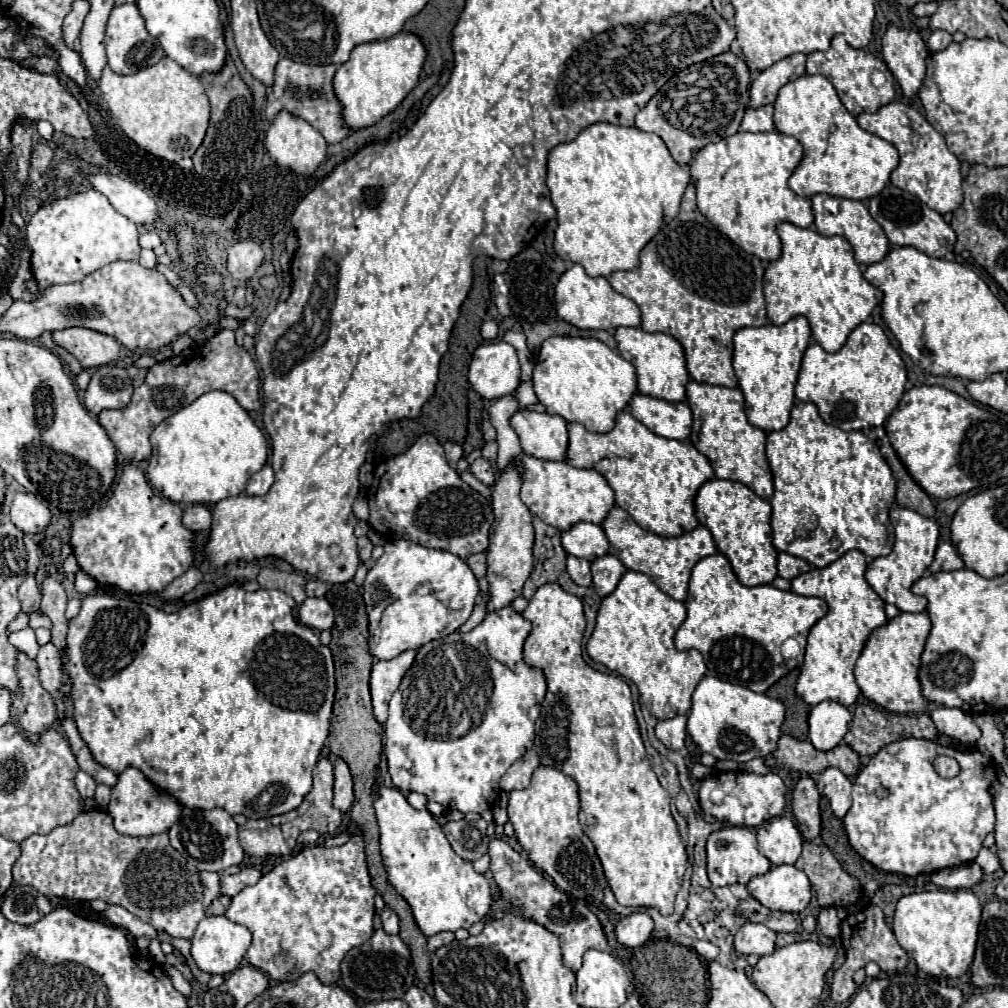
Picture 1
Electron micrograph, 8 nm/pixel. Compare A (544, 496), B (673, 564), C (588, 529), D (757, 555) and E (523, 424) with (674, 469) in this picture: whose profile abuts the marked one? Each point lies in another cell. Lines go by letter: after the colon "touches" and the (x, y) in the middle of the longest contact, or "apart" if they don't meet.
A: touches (599, 473)
B: touches (647, 529)
C: apart
D: touches (694, 499)
E: touches (567, 441)

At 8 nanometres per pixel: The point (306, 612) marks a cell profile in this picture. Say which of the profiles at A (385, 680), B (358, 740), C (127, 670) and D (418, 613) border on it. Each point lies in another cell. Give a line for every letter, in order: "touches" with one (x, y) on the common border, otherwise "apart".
A: apart
B: touches (333, 611)
C: touches (302, 623)
D: apart

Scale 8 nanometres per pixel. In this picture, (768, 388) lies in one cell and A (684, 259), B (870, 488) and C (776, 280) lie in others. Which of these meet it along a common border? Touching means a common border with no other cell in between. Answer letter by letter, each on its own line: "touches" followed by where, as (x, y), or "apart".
A: touches (733, 348)
B: touches (786, 423)
C: touches (794, 317)

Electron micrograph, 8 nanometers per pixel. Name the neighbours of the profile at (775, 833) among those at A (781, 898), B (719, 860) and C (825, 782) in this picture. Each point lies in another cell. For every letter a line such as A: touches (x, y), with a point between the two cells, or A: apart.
A: touches (783, 863)
B: touches (759, 850)
C: apart

